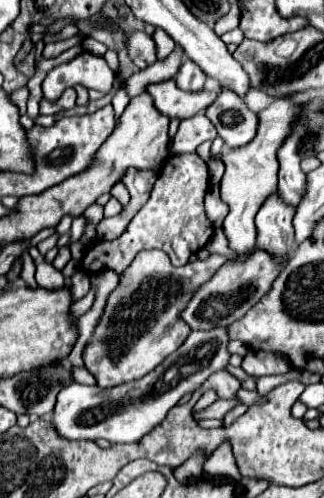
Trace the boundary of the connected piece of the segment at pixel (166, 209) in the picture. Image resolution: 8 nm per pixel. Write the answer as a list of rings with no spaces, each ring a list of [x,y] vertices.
[[[179,154],[171,156],[153,190],[147,204],[135,214],[127,230],[115,238],[115,240],[91,240],[85,248],[85,256],[81,260],[81,268],[89,274],[101,272],[101,270],[113,270],[117,276],[123,274],[123,270],[133,262],[133,258],[141,250],[159,248],[171,256],[173,266],[187,264],[189,256],[201,250],[209,238],[213,236],[213,224],[205,214],[203,198],[209,186],[209,170],[205,162],[197,154]]]

